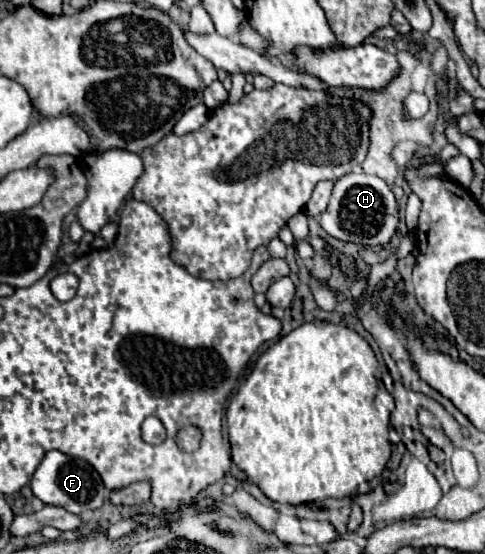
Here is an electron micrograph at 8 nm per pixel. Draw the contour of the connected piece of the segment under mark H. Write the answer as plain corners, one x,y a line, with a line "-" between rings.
355,174
343,176
335,182
333,196
327,210
319,216
323,230
343,242
355,242
361,246
387,246
399,228
397,200
391,188
377,176

